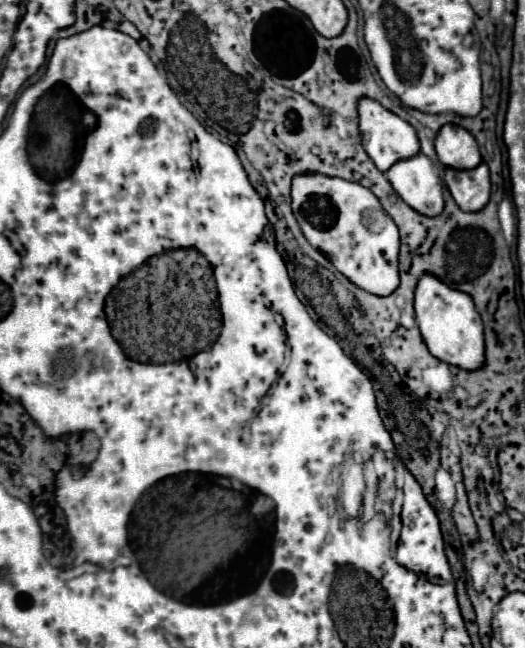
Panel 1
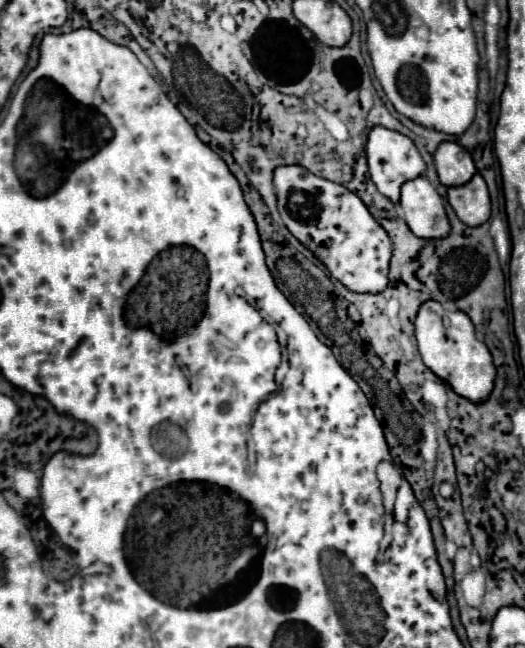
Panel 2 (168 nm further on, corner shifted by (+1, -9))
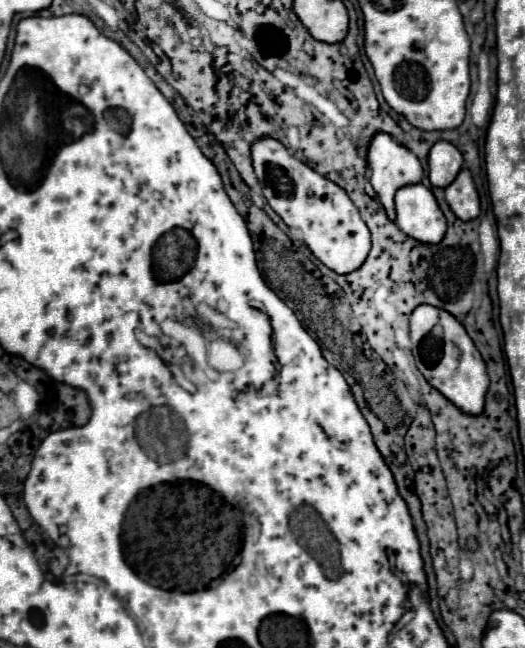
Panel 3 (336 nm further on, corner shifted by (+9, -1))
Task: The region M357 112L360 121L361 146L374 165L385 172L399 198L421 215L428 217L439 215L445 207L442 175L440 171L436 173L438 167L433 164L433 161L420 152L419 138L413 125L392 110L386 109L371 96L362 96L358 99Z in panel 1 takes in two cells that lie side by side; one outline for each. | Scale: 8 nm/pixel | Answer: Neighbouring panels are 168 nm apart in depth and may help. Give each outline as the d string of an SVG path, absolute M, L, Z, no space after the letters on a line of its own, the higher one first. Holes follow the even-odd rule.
M371 96L360 97L357 101L357 112L360 121L361 146L380 171L386 172L396 161L408 159L420 152L419 138L413 125L393 113L392 110L386 109L376 99Z
M424 153L400 159L385 174L399 198L414 211L435 217L443 211L444 182L438 167Z

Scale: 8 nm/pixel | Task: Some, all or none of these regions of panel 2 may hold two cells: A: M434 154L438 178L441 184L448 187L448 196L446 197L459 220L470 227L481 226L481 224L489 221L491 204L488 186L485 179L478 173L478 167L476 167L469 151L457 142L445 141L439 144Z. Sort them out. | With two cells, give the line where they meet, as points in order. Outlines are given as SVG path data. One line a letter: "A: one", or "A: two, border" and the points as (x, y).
A: two, border (477, 173), (461, 185), (448, 187)

